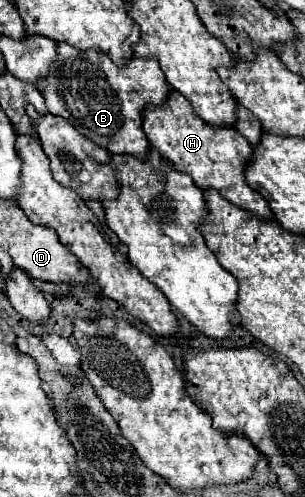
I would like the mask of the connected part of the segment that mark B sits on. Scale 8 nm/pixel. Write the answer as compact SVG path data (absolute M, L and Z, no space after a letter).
M58 44L58 58L54 62L54 70L50 70L50 82L46 82L46 90L40 90L48 112L66 118L72 126L90 138L96 146L106 148L110 154L130 154L134 158L148 158L148 138L142 130L142 110L148 106L162 106L170 96L170 86L154 60L132 58L128 66L114 66L114 62L102 54L100 50L74 50L70 44Z

